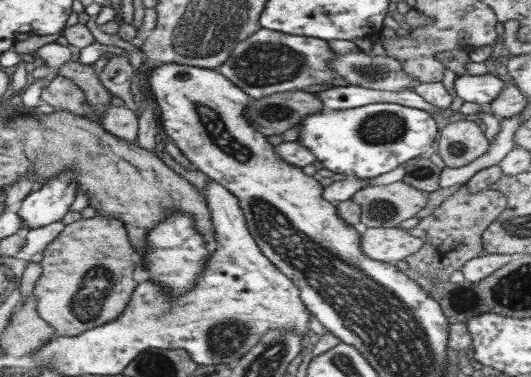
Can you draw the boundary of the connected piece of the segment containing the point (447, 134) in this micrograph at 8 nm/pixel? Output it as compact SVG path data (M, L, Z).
M468 120L448 122L438 135L436 153L445 167L456 169L474 162L488 151L489 143L480 127Z

